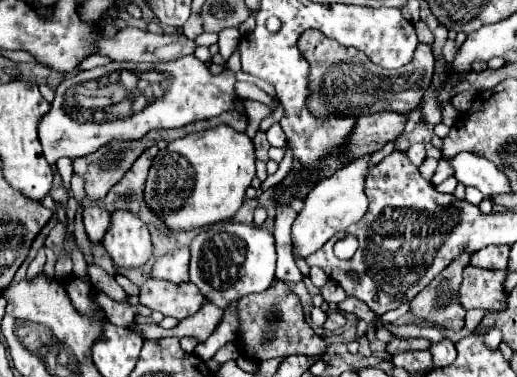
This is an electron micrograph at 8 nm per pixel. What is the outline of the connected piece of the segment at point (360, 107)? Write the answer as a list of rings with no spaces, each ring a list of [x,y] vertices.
[[[307,30],[297,42],[303,58],[309,62],[309,98],[307,108],[319,120],[341,118],[341,116],[365,116],[377,114],[381,110],[395,110],[407,114],[421,104],[423,94],[427,92],[433,78],[435,58],[429,44],[419,44],[413,60],[399,70],[385,70],[365,58],[359,50],[345,48],[335,40],[325,38],[319,30]]]

